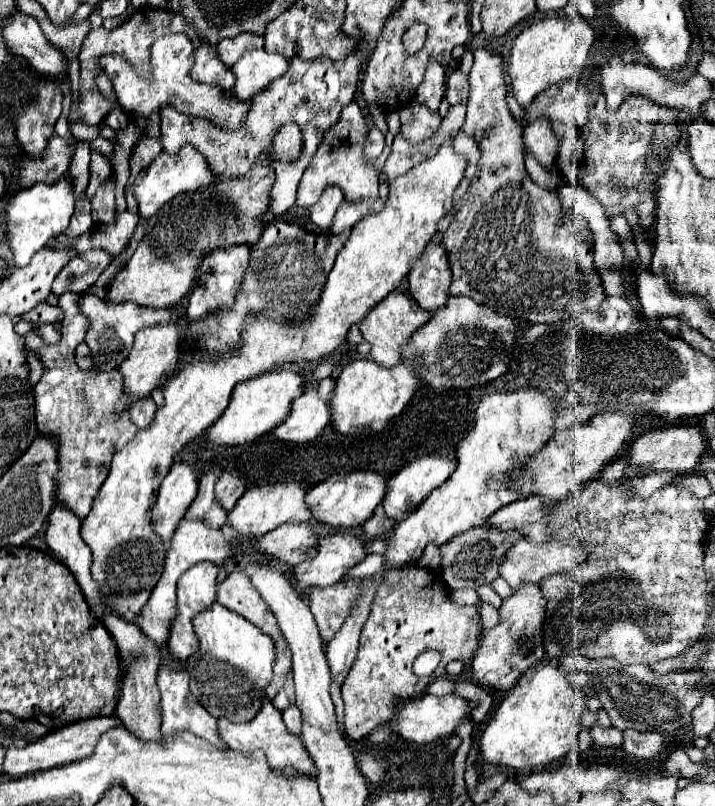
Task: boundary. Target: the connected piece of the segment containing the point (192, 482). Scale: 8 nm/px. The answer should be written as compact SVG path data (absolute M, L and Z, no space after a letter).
M176 462L170 468L168 476L162 480L156 504L152 508L152 524L154 530L162 536L166 550L170 548L170 538L174 530L184 518L192 500L196 498L196 492L198 478L194 470L184 462Z

